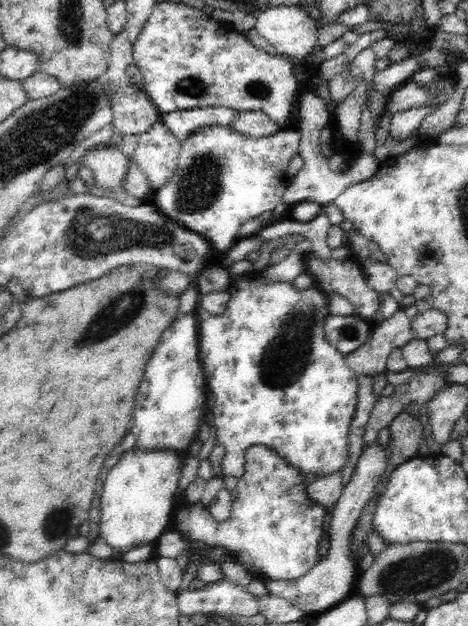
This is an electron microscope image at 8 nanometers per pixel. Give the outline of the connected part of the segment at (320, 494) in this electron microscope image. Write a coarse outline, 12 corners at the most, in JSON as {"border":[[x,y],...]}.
{"border":[[341,467],[312,479],[306,497],[314,505],[333,507],[350,474]]}

